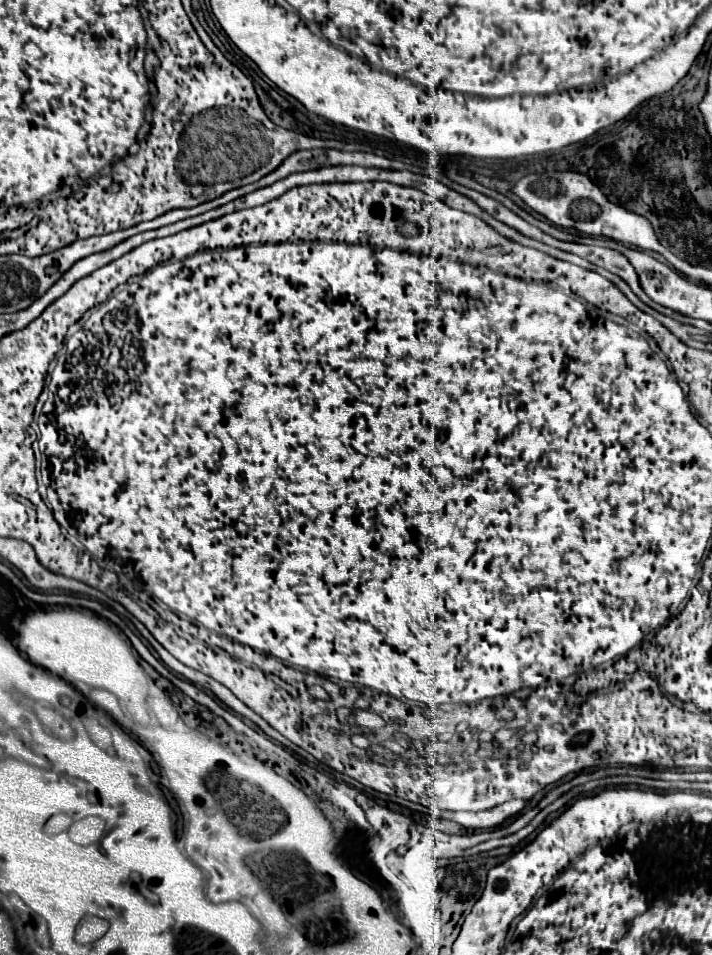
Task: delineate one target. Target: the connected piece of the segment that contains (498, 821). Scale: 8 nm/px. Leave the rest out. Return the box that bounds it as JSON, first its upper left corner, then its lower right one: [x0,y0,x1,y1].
[446,799,526,829]

